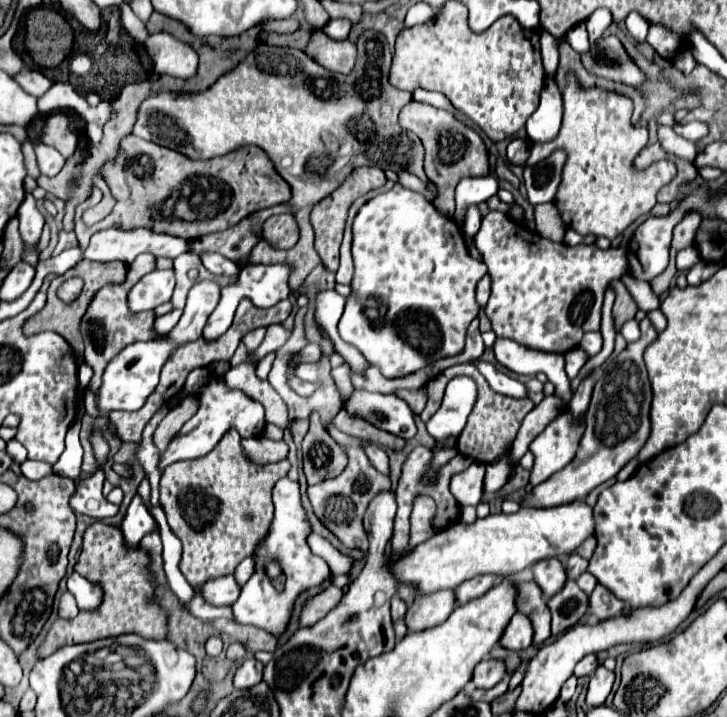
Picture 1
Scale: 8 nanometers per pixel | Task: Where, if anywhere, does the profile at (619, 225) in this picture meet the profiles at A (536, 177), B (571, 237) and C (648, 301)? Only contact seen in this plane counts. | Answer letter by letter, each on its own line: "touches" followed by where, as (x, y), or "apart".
A: touches (562, 168)
B: touches (581, 233)
C: apart

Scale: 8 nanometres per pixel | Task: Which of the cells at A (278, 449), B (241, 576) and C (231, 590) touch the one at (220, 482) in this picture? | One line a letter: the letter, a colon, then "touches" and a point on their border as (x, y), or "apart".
A: touches (253, 461)
B: touches (240, 562)
C: touches (213, 577)

